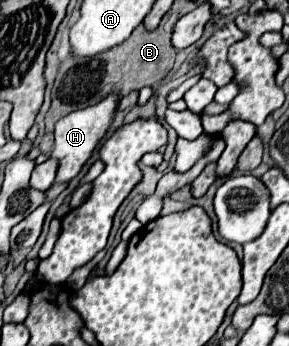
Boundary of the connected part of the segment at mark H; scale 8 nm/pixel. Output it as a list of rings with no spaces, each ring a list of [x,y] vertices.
[[[109,96],[109,98],[101,100],[99,104],[93,104],[93,106],[83,108],[83,110],[75,110],[57,122],[55,144],[53,144],[53,152],[51,152],[51,158],[55,158],[59,162],[55,184],[69,182],[79,174],[81,166],[87,162],[91,152],[97,148],[97,144],[103,140],[103,136],[113,120],[115,108],[117,108],[117,96]]]

